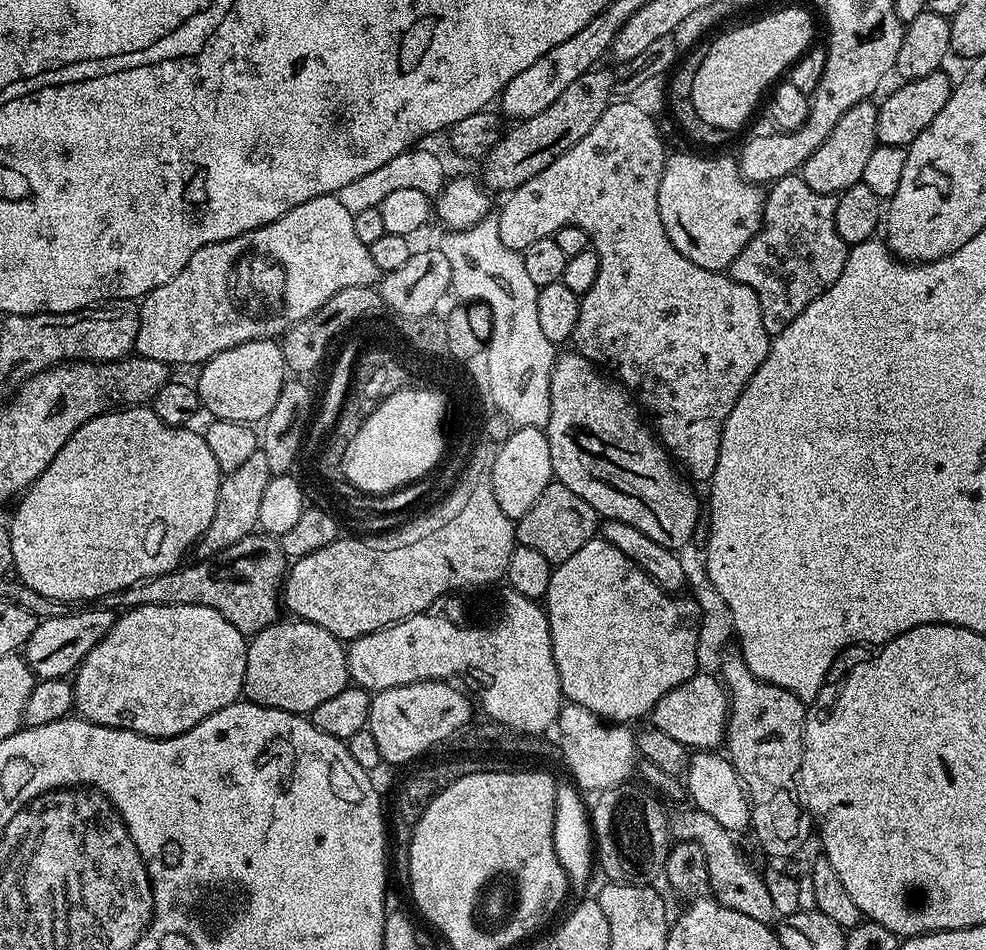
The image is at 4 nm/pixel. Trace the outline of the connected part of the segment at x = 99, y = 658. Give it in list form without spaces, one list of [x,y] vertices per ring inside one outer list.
[[[140,604],[136,608],[121,611],[117,615],[114,626],[106,634],[106,638],[102,638],[102,642],[98,642],[94,646],[94,650],[90,650],[90,654],[86,654],[86,658],[74,673],[72,702],[75,711],[92,724],[130,730],[148,736],[151,740],[165,740],[168,736],[177,736],[198,726],[198,722],[202,722],[210,714],[235,704],[241,699],[246,678],[247,653],[248,640],[244,633],[239,632],[234,626],[230,626],[230,622],[226,622],[226,618],[222,618],[222,614],[218,614],[218,610],[210,610],[210,606],[174,606],[173,604],[170,606],[142,606]]]

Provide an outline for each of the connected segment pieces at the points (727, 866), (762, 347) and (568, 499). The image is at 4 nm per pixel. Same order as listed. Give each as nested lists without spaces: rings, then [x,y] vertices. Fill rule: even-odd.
[[[697,808],[678,810],[669,815],[669,835],[679,843],[691,843],[700,846],[706,858],[707,887],[713,899],[727,909],[738,914],[749,915],[763,924],[771,923],[777,917],[770,890],[767,889],[763,875],[750,866],[743,852],[736,844],[735,835],[728,832],[720,822],[715,821],[704,811]]]
[[[628,98],[622,99],[621,104],[616,103],[609,103],[602,118],[598,118],[598,122],[594,122],[593,128],[581,140],[574,142],[574,146],[570,146],[570,150],[566,150],[566,154],[554,158],[554,162],[550,162],[550,166],[546,166],[546,170],[534,174],[534,178],[530,178],[522,186],[507,193],[505,200],[508,201],[501,206],[500,221],[497,219],[494,227],[502,238],[502,246],[510,246],[510,250],[518,253],[523,253],[524,248],[530,246],[530,242],[538,242],[547,236],[555,237],[557,230],[562,226],[573,224],[588,232],[591,247],[598,254],[598,278],[594,278],[594,286],[590,286],[588,293],[581,299],[578,322],[572,331],[571,343],[574,345],[575,351],[591,360],[593,364],[609,373],[616,372],[612,373],[615,379],[635,397],[639,407],[649,417],[651,417],[650,415],[656,416],[654,431],[660,443],[664,445],[673,461],[693,481],[711,481],[715,477],[718,454],[722,451],[724,443],[724,423],[732,419],[732,411],[734,406],[740,403],[742,390],[748,386],[751,380],[756,379],[758,366],[762,366],[764,359],[769,356],[770,337],[766,326],[762,326],[762,306],[758,302],[758,294],[754,294],[754,290],[750,290],[750,286],[742,286],[742,282],[732,279],[731,275],[725,274],[723,271],[711,272],[694,262],[690,262],[690,258],[683,256],[674,246],[674,242],[670,242],[670,238],[666,234],[666,226],[662,226],[662,214],[658,214],[658,186],[662,182],[666,151],[664,152],[664,140],[660,137],[659,130],[656,129],[657,121],[650,114],[638,110]]]
[[[559,482],[548,484],[546,490],[538,494],[538,502],[534,502],[534,506],[530,506],[530,510],[526,510],[526,514],[515,521],[515,526],[517,545],[538,550],[538,554],[542,554],[542,558],[546,558],[554,566],[566,562],[570,554],[582,550],[586,542],[595,540],[598,536],[598,517],[594,506],[578,498],[574,490]]]

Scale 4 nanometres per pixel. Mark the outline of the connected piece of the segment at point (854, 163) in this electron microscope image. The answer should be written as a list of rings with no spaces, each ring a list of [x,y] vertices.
[[[866,99],[858,106],[852,106],[838,120],[838,126],[830,130],[830,138],[826,138],[826,142],[822,142],[822,146],[818,146],[810,158],[806,158],[802,175],[810,190],[818,190],[822,194],[839,194],[860,183],[862,169],[866,167],[866,161],[878,143],[878,108],[872,103],[871,99]]]

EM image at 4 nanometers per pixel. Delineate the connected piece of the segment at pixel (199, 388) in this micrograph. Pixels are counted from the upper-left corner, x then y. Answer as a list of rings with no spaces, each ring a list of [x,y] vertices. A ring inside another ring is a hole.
[[[275,339],[251,340],[230,346],[230,350],[222,350],[205,360],[199,365],[198,372],[200,372],[200,377],[194,380],[194,387],[196,393],[200,395],[203,411],[209,412],[207,414],[209,417],[218,420],[234,420],[243,424],[263,422],[274,409],[274,404],[282,393],[283,384],[286,381],[284,355],[280,344]]]

